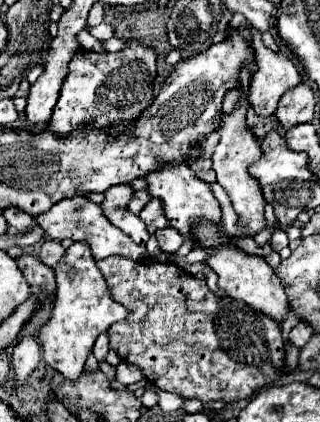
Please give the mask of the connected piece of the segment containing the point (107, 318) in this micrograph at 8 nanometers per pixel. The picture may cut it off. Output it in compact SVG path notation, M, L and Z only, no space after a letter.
M72 243L66 249L66 255L56 265L56 303L50 319L40 329L42 357L44 361L66 379L78 379L84 371L86 357L90 355L96 337L106 331L112 323L122 321L128 315L124 305L118 305L102 279L102 273L96 269L96 261L86 243Z

